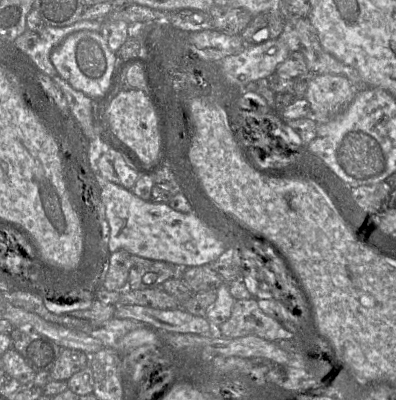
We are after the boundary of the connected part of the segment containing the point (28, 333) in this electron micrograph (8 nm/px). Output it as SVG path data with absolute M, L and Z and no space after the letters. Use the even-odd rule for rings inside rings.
M13 328L11 348L15 349L35 373L50 371L62 348L33 329Z

